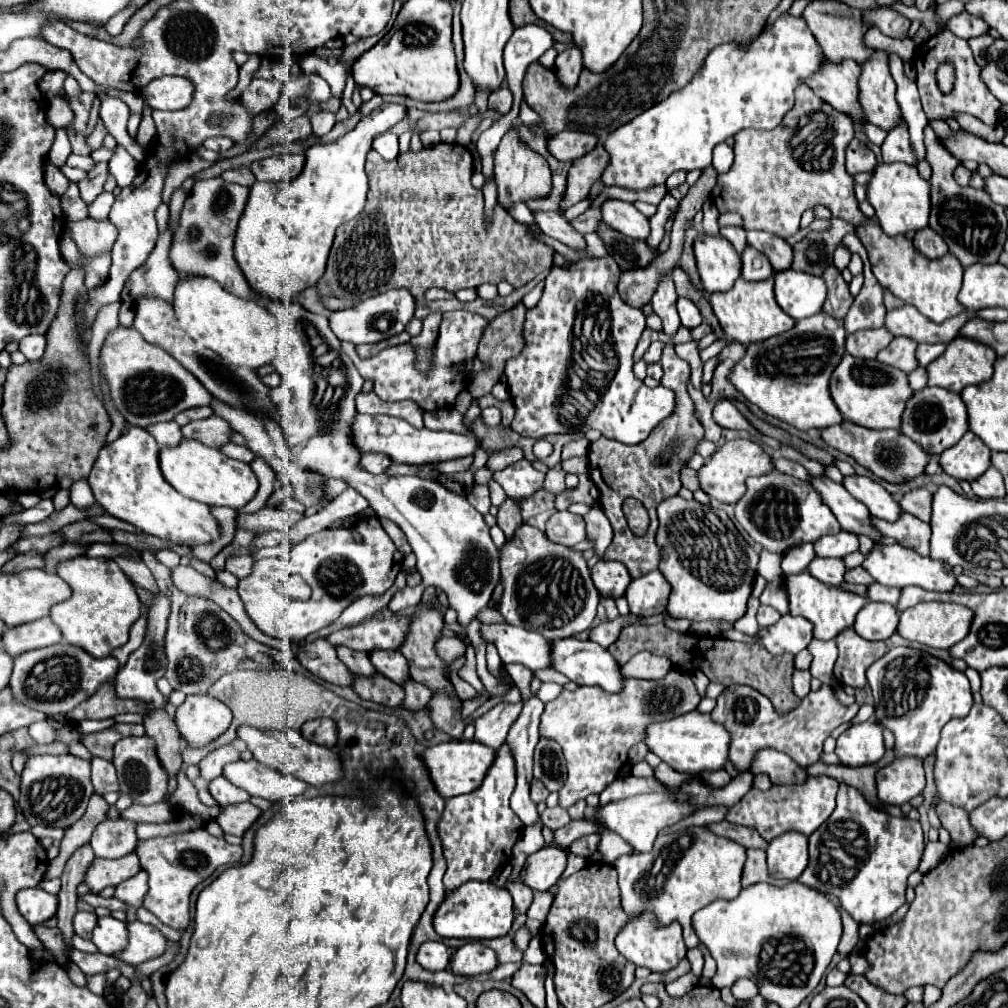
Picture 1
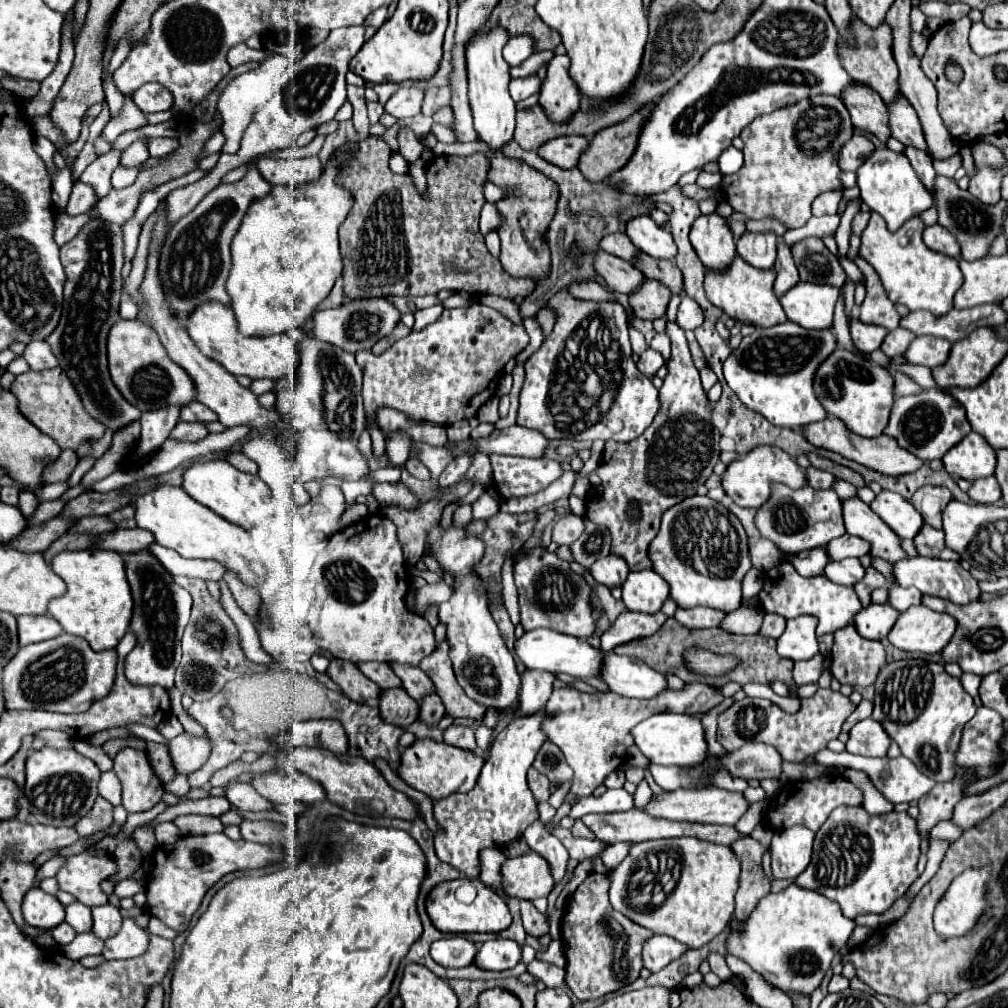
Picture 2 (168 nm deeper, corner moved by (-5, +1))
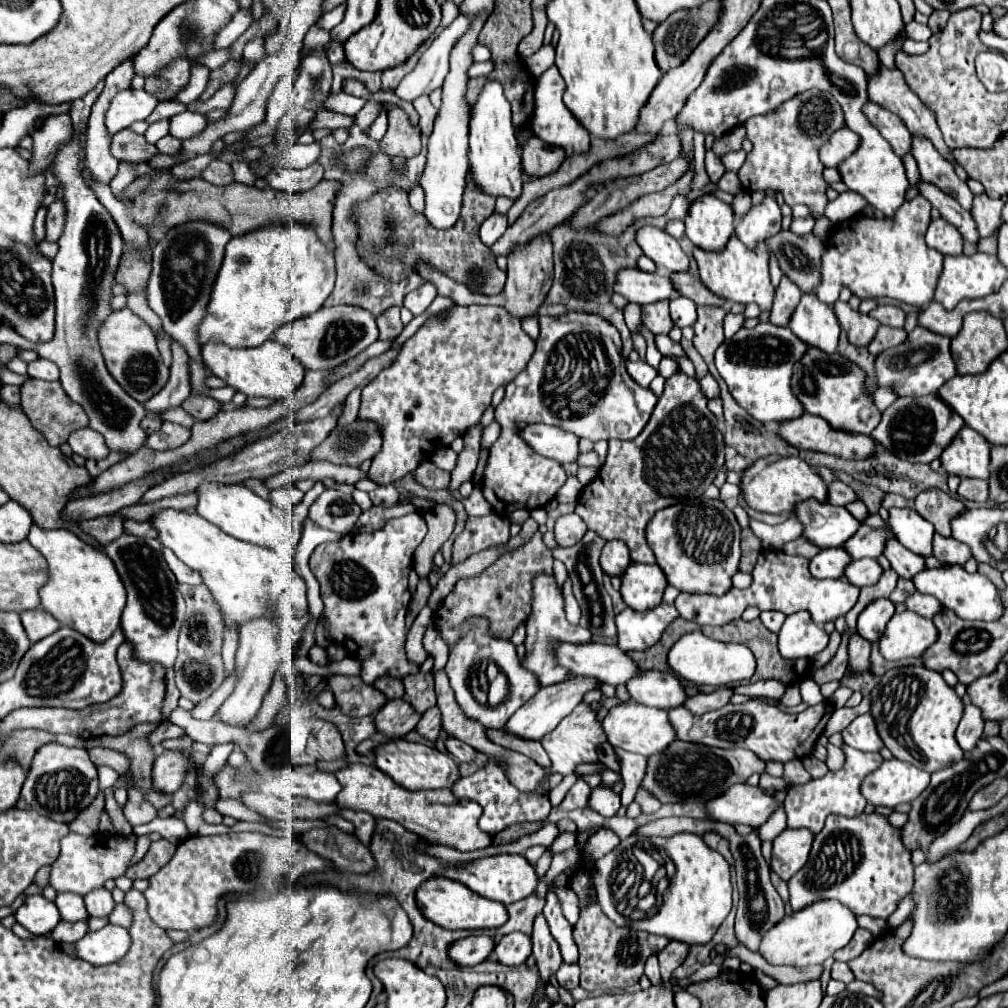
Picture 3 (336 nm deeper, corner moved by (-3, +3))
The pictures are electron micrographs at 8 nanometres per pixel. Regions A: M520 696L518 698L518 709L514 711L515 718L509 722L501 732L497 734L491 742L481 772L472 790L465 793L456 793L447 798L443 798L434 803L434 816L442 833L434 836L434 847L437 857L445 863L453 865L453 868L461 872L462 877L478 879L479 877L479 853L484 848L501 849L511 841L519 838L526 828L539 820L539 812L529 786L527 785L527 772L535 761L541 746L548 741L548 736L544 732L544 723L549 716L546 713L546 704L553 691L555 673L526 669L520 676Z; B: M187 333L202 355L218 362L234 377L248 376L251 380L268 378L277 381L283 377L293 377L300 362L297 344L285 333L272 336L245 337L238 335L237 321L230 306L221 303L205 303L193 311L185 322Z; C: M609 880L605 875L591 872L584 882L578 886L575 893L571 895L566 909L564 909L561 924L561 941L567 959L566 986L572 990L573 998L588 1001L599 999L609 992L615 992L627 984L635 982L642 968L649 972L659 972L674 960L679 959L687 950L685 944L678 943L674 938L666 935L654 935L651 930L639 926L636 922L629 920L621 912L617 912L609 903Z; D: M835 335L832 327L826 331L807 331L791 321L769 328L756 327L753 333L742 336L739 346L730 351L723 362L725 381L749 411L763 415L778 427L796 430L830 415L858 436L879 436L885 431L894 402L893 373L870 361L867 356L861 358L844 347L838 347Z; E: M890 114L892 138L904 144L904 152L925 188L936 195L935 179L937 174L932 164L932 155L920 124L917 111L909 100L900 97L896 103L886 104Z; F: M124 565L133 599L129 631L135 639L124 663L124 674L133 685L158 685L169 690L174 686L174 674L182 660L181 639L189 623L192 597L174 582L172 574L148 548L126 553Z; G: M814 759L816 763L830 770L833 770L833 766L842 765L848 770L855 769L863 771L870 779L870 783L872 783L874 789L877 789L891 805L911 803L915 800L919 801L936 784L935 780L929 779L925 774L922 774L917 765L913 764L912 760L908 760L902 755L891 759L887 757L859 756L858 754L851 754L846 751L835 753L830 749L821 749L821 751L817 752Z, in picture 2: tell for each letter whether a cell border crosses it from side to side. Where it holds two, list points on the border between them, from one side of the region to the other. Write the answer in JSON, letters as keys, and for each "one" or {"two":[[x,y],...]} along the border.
{"A":{"two":[[545,709],[530,712],[515,717]]},"B":"one","C":{"two":[[654,935],[649,937],[642,946],[641,961],[644,966]]},"D":{"two":[[836,345],[813,372],[811,383],[814,396],[828,414]]},"E":{"two":[[905,147],[917,147],[930,158]]},"F":"one","G":"one"}

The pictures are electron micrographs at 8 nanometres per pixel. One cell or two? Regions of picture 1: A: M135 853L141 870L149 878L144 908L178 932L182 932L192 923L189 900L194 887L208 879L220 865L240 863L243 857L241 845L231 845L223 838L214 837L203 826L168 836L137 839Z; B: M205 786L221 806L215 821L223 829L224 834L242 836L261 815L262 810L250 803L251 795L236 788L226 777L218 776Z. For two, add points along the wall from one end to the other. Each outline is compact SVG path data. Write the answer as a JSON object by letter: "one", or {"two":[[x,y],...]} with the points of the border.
{"A":"one","B":{"two":[[248,801],[243,800],[221,806]]}}

